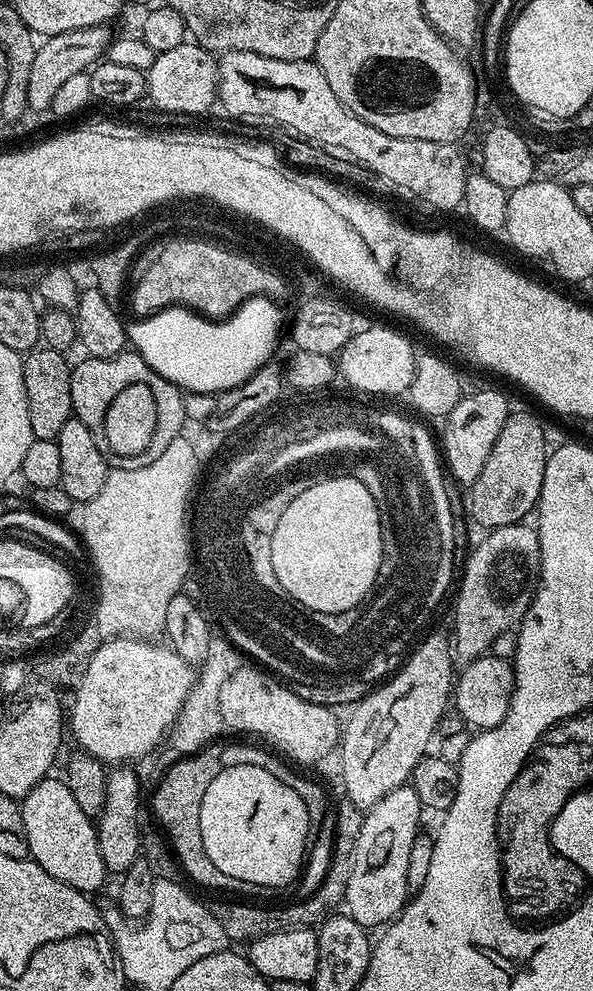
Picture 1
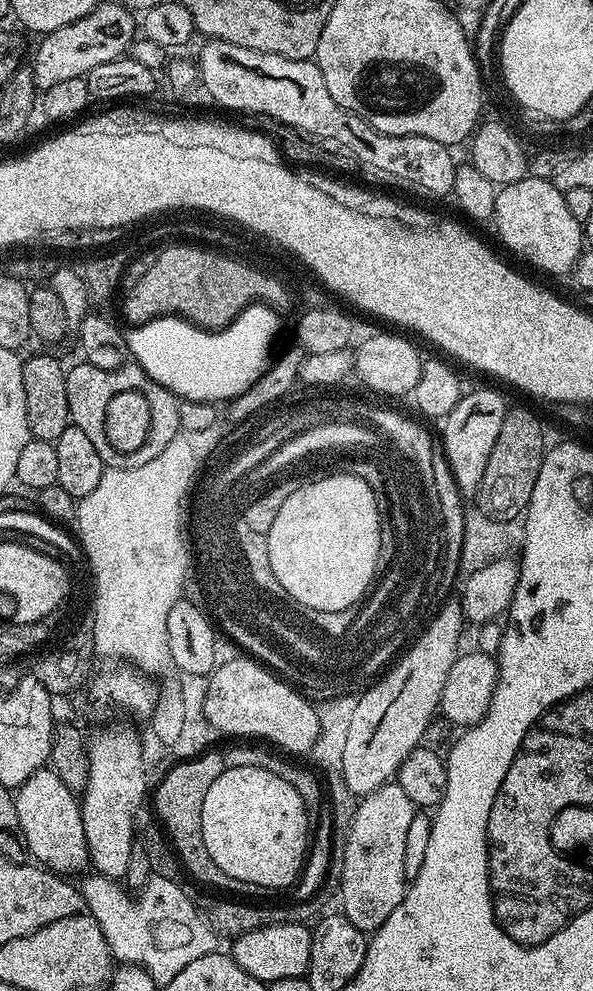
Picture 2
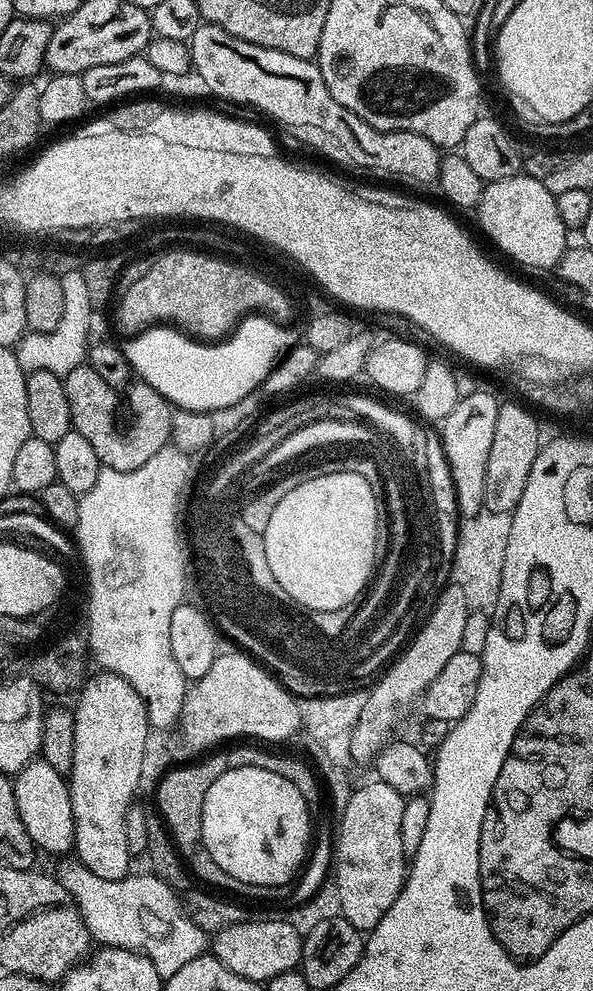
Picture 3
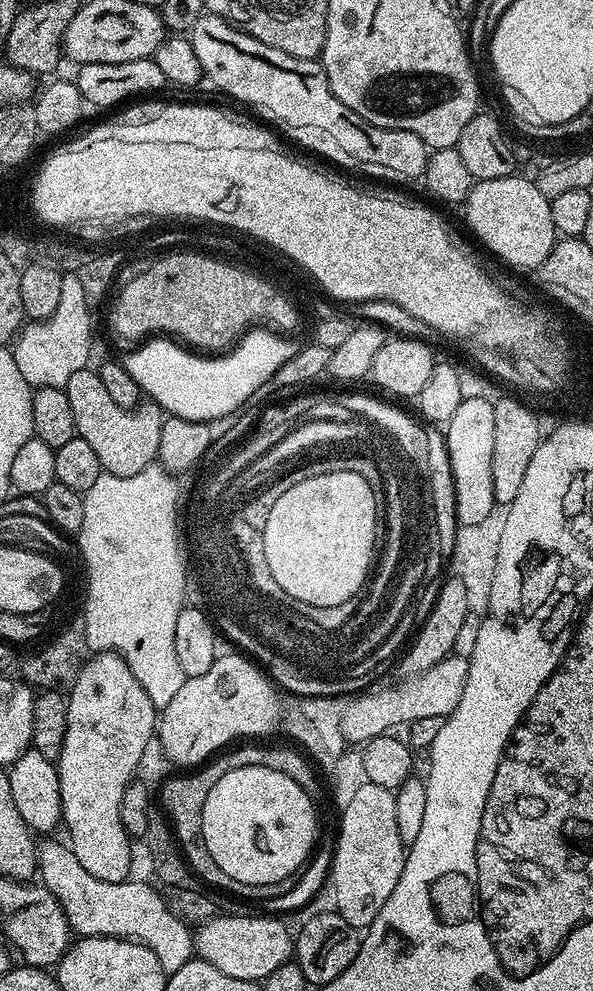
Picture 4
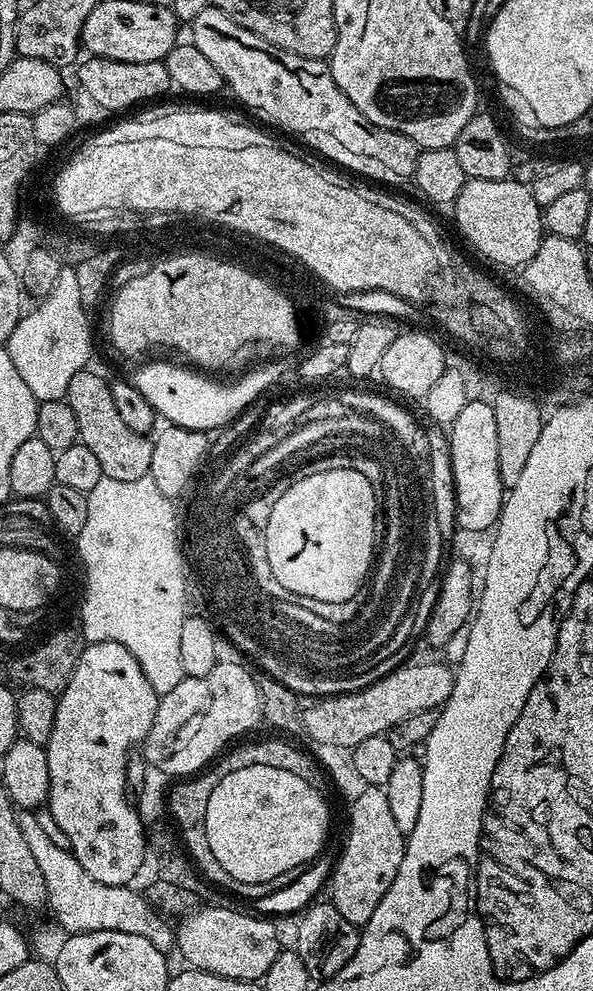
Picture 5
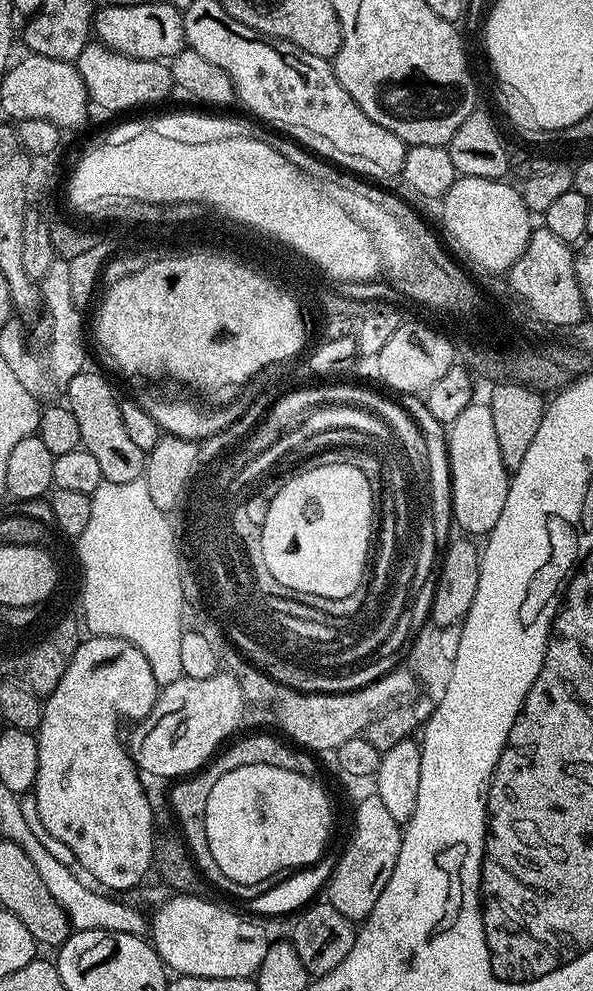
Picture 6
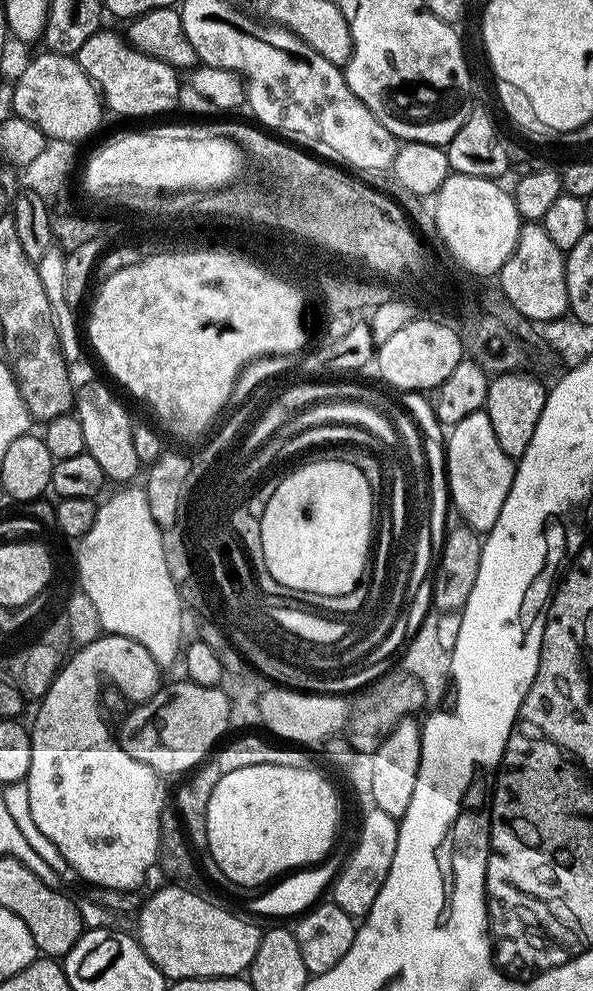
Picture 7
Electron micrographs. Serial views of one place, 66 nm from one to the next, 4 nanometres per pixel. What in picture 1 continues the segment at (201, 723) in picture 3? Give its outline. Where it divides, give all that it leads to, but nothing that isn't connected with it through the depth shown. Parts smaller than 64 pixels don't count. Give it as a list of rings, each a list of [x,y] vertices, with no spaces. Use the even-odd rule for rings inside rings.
[[[253,667],[239,668],[226,680],[218,694],[220,713],[229,729],[257,732],[262,739],[269,740],[264,742],[277,753],[297,765],[312,764],[339,745],[342,724],[339,719],[336,721],[336,712],[331,707],[304,700],[299,691],[288,686],[283,688],[279,679],[271,680],[267,671]]]

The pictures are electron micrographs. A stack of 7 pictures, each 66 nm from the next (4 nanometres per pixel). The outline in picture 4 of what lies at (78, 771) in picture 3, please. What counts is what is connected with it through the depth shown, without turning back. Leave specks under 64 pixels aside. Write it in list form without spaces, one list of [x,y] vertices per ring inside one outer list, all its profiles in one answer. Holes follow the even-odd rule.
[[[101,652],[85,660],[83,668],[71,684],[66,696],[65,737],[55,761],[60,781],[58,790],[62,798],[63,831],[68,831],[67,843],[74,858],[82,862],[82,870],[90,870],[102,882],[122,882],[129,879],[132,868],[132,844],[128,831],[122,826],[122,790],[137,775],[143,751],[154,740],[158,723],[158,710],[150,702],[150,694],[142,690],[142,682],[130,674],[130,666],[116,652]]]

